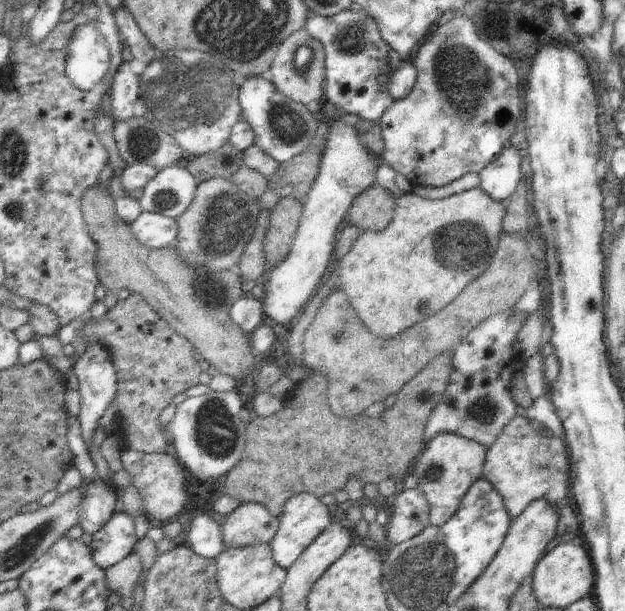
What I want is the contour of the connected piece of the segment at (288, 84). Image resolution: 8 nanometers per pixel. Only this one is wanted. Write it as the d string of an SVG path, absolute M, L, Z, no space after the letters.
M303 28L291 34L291 37L286 39L278 50L272 66L262 75L262 78L271 82L280 94L295 103L307 105L313 101L324 101L322 86L326 78L324 66L326 55L321 42L318 42Z

